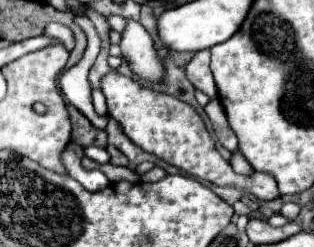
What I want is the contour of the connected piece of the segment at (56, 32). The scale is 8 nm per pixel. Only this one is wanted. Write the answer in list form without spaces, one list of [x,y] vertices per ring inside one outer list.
[[[50,23],[46,26],[43,34],[60,39],[68,51],[71,51],[74,48],[75,41],[73,33],[71,29],[65,25]]]

